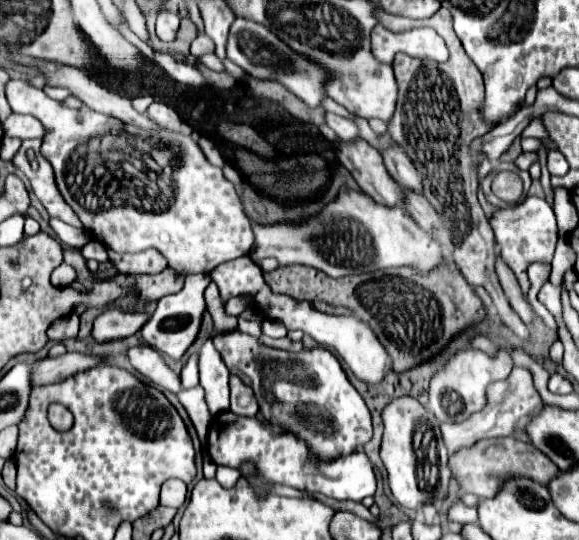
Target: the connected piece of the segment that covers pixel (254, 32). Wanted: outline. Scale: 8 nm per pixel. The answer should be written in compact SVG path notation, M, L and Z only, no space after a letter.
M237 18L229 30L227 58L255 78L279 80L285 88L289 88L295 96L299 96L307 106L311 108L321 106L321 100L325 96L323 84L327 80L327 72L323 72L323 68L319 68L317 64L311 64L307 58L299 56L297 52L291 52L287 44L283 44L283 40L279 40L273 32L267 32L267 28L261 28L255 22Z

